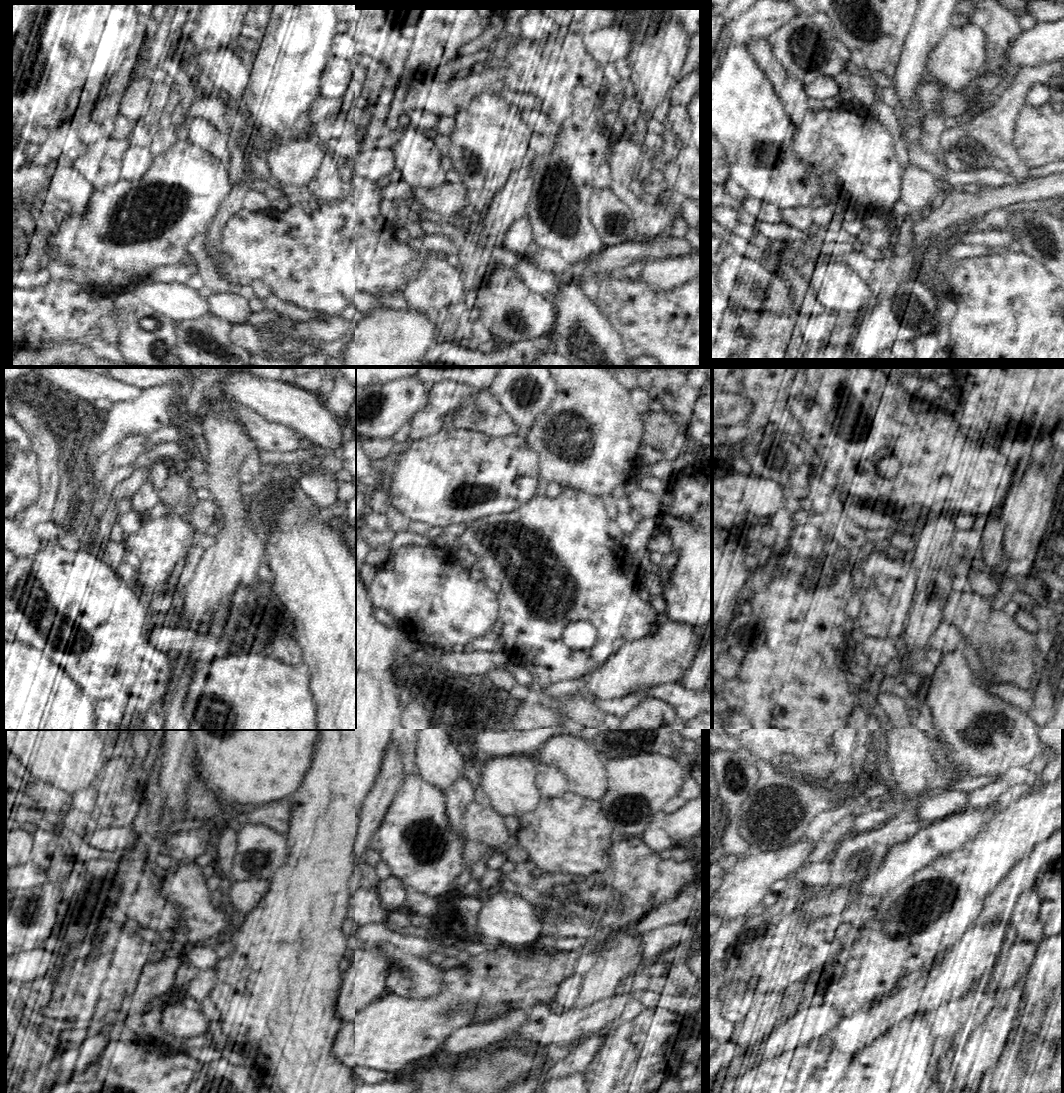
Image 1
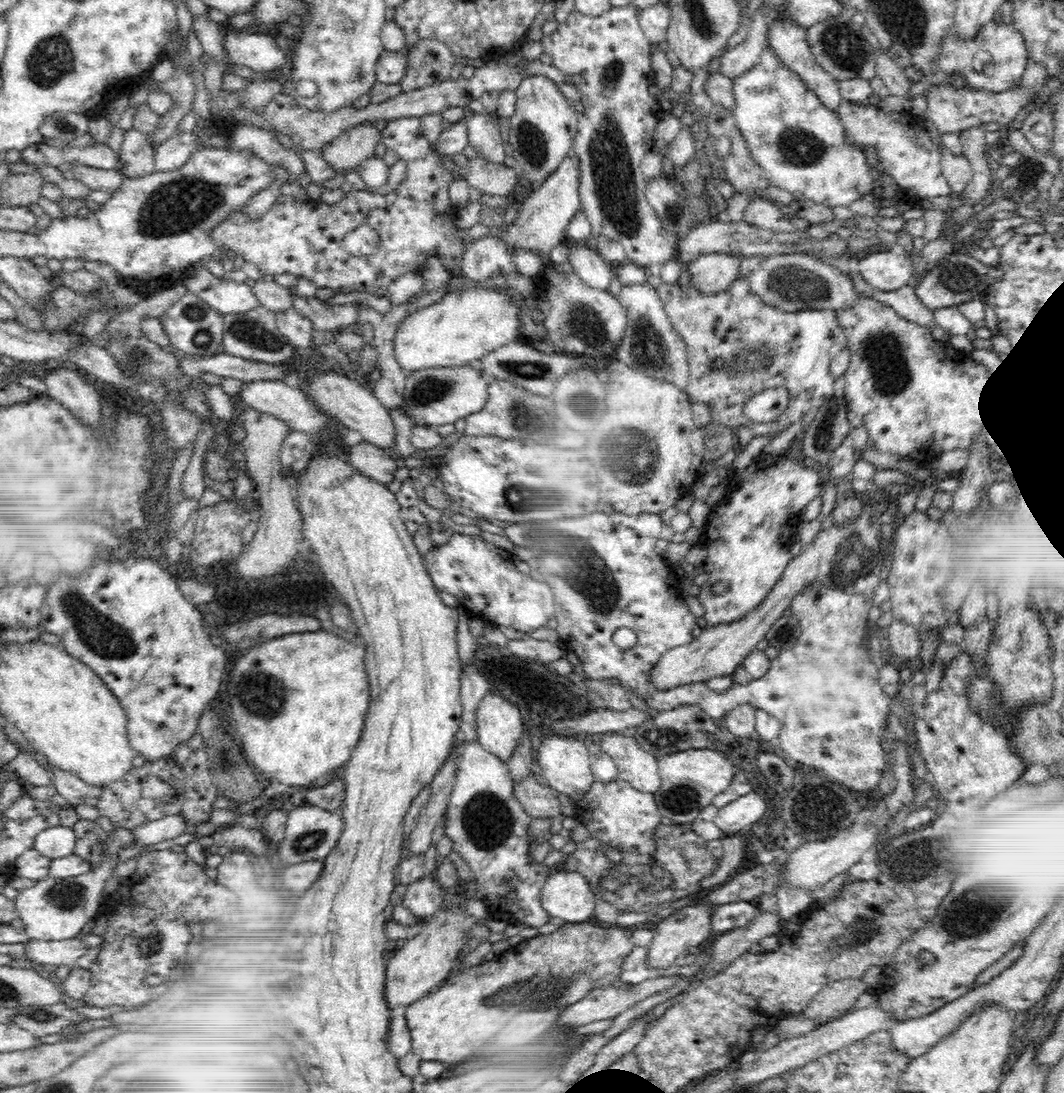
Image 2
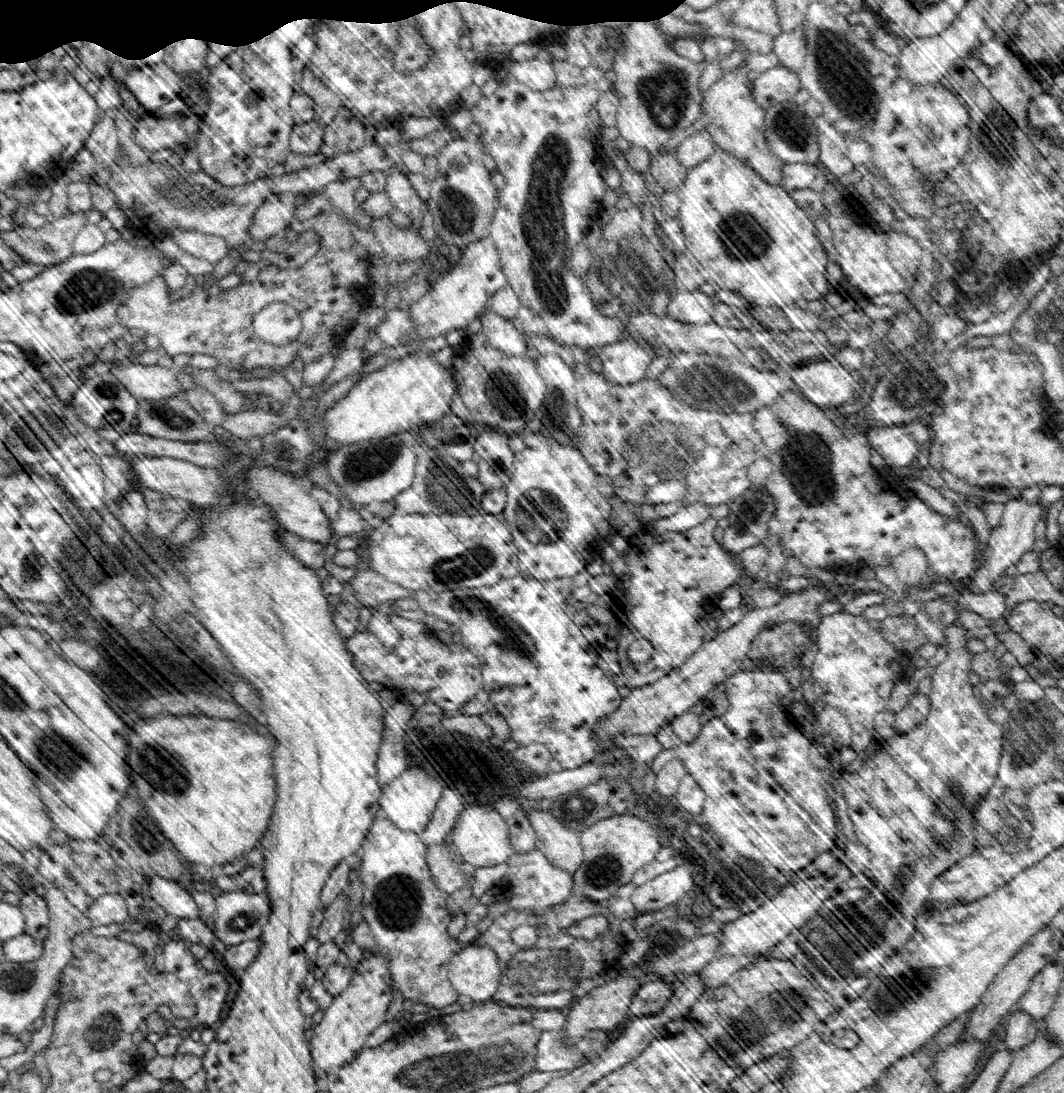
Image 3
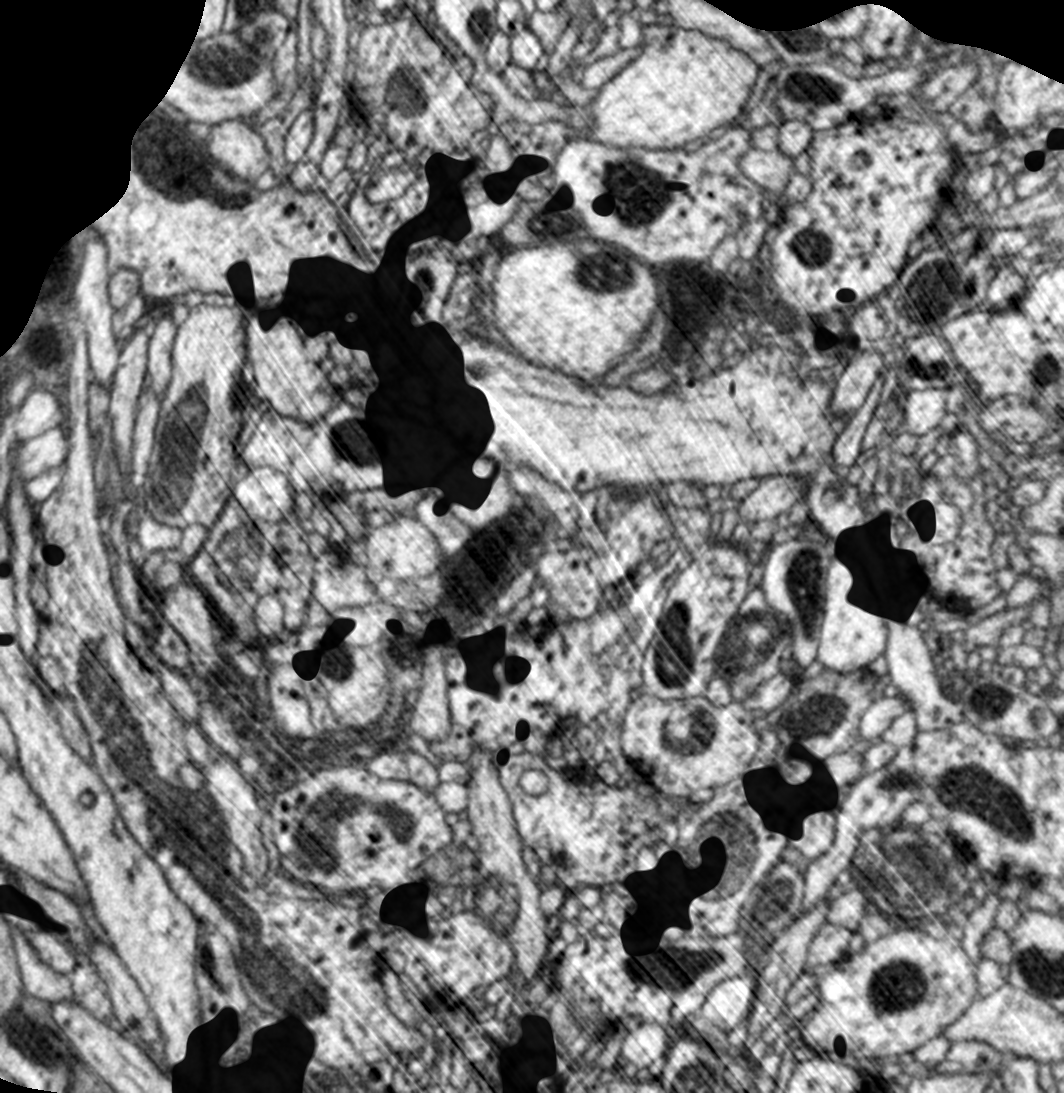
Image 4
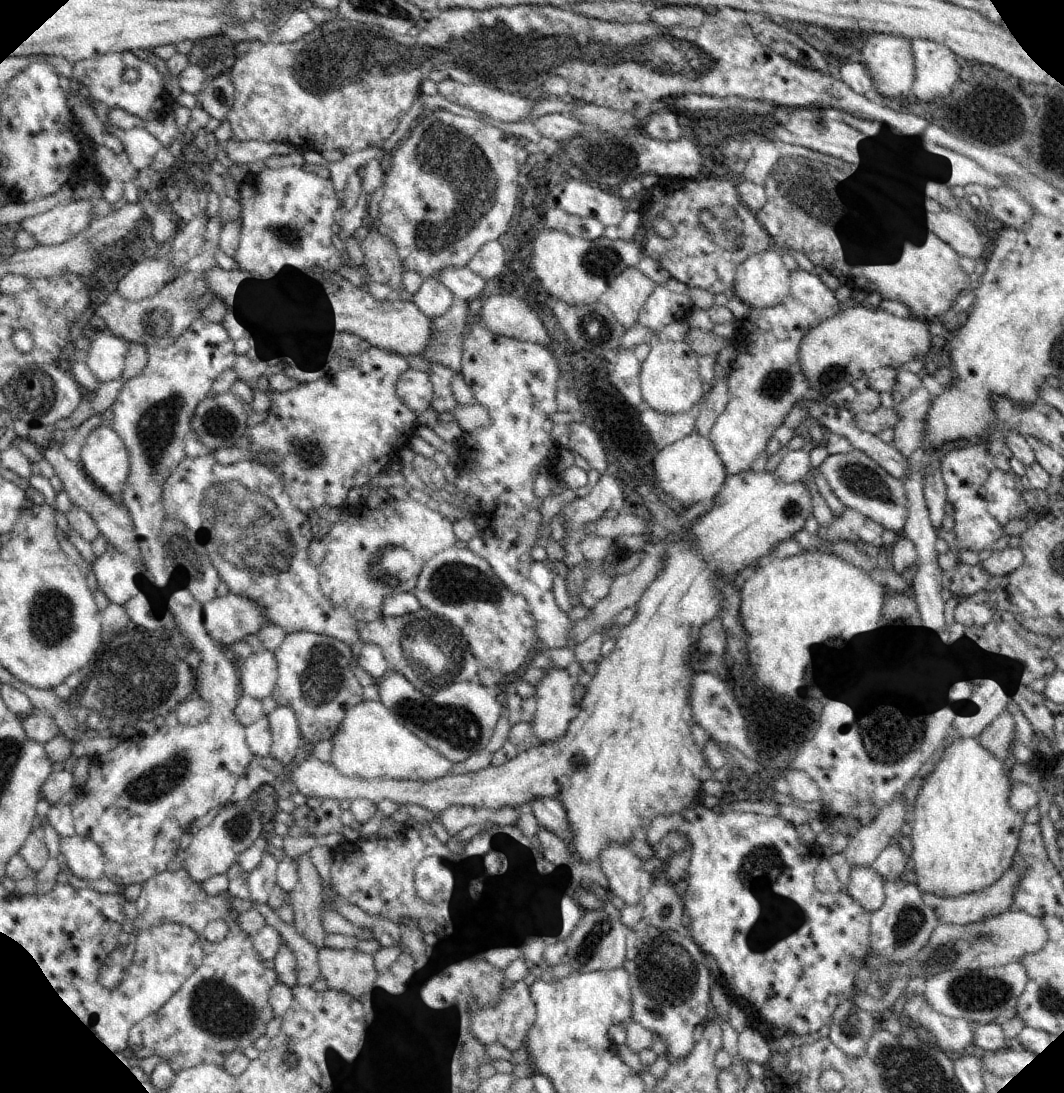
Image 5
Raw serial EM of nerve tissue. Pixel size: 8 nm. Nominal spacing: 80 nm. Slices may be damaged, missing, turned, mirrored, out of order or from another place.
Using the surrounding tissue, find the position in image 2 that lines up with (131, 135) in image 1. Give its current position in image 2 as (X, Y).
(170, 131)

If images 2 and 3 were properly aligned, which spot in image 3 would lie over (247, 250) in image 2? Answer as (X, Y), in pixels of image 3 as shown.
(159, 333)

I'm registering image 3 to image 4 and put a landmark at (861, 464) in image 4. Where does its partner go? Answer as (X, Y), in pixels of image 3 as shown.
(240, 434)

